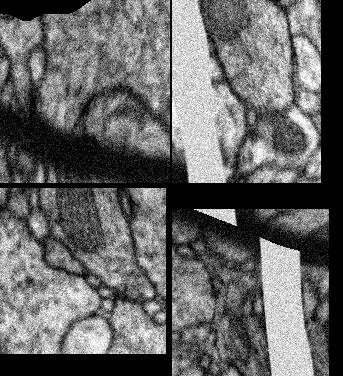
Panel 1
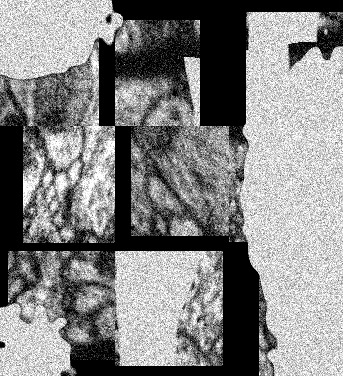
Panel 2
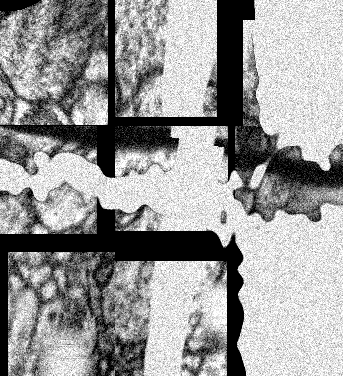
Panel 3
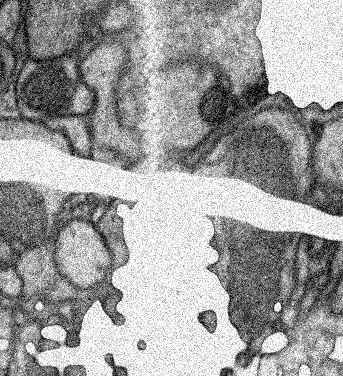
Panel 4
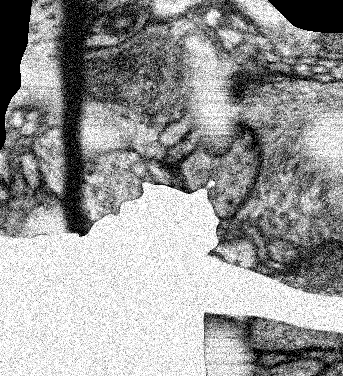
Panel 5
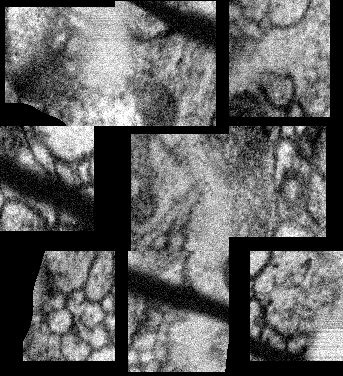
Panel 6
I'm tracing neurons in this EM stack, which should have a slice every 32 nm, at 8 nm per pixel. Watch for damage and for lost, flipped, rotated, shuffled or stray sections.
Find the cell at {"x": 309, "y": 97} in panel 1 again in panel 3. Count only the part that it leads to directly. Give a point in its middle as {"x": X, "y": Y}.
{"x": 4, "y": 91}

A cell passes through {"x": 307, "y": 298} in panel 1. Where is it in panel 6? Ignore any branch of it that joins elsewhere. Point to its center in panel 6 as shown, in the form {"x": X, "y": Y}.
{"x": 90, "y": 313}

